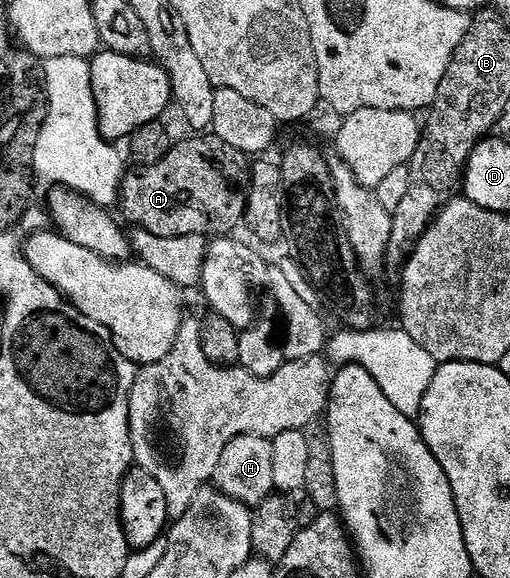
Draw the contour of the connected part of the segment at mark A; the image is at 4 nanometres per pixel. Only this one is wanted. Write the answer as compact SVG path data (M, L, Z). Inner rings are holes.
M189 135L186 141L178 140L169 154L159 163L133 167L121 178L119 209L125 212L130 226L151 231L160 237L182 237L183 235L229 235L233 228L245 219L245 208L249 198L250 158L231 143L212 135Z

